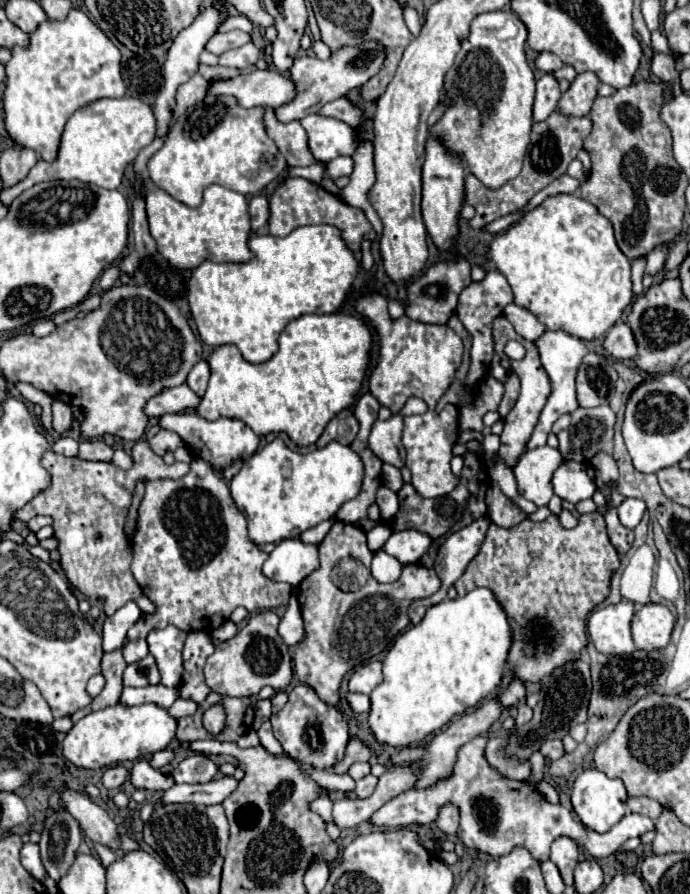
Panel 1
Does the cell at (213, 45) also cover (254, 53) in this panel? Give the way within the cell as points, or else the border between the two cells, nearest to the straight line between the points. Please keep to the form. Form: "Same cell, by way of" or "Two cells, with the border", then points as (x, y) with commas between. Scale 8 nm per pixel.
Two cells, with the border (219, 57), (228, 50), (239, 48), (240, 46), (244, 46), (244, 44), (254, 41)

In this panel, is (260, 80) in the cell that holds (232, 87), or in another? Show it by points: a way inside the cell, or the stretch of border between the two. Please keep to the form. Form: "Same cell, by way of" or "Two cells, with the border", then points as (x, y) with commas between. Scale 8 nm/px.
Same cell, by way of (246, 89)

